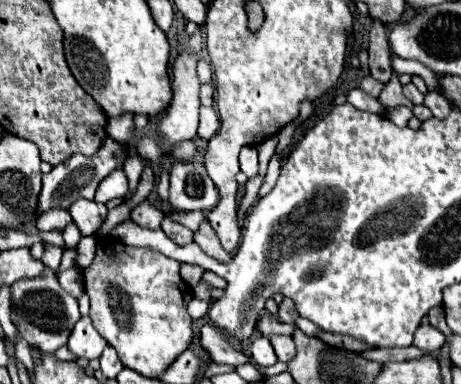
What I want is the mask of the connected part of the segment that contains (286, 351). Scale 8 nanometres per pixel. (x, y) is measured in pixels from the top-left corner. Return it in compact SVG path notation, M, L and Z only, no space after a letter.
M272 335L268 337L268 341L272 343L276 355L278 355L278 361L290 361L294 357L294 341L292 337L288 335Z

